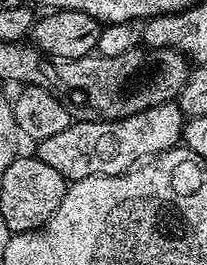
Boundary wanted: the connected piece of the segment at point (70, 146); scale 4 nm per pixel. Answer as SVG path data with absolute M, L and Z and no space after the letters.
M169 101L125 119L92 117L84 122L88 123L73 121L69 127L62 129L62 133L54 133L54 137L46 137L35 144L35 158L58 169L65 181L95 175L121 175L141 161L170 150L181 142L186 116L175 102Z

